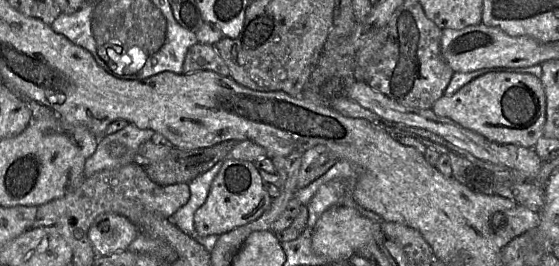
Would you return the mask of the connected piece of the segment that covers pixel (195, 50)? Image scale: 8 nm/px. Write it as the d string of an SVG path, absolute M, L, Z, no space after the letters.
M197 43L191 46L185 56L183 73L200 70L214 71L222 76L230 76L230 70L213 45Z

